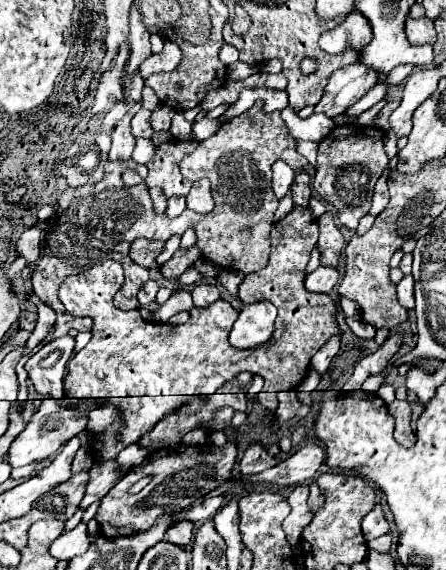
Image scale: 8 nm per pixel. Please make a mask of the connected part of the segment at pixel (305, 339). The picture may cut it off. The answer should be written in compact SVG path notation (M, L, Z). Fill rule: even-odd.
M293 207L293 211L277 221L271 229L271 257L265 269L245 275L241 287L239 287L239 299L245 305L251 303L259 303L259 301L271 301L277 309L279 309L279 317L275 321L275 337L271 339L271 345L263 345L259 349L253 351L239 351L235 347L229 345L229 333L233 329L233 323L237 321L237 309L233 309L233 305L225 299L219 299L215 303L211 303L209 307L201 307L201 309L191 309L191 317L187 323L183 325L170 325L161 322L148 322L141 319L139 311L119 311L113 305L113 295L121 289L123 285L123 267L117 261L103 261L95 267L91 267L89 271L77 273L67 277L61 287L59 287L59 299L65 305L65 309L71 315L77 317L91 317L93 319L93 337L89 341L89 345L75 353L75 357L71 357L71 361L67 363L67 377L65 377L65 395L69 397L77 397L77 399L85 399L85 397L103 397L109 399L112 397L125 397L123 401L111 401L115 403L115 407L121 409L123 419L125 419L125 429L117 429L117 425L113 425L109 431L101 433L99 437L95 437L93 441L93 451L97 457L103 457L103 463L95 463L89 471L89 483L87 483L87 493L81 501L81 509L87 509L93 501L103 499L103 495L111 489L111 485L115 485L115 481L119 479L117 471L119 467L113 463L115 455L135 443L143 433L147 433L147 429L151 429L155 425L155 421L159 421L159 417L163 417L165 411L177 409L179 405L185 405L189 401L189 397L175 397L175 395L213 395L217 393L217 389L227 381L233 379L237 373L241 371L251 371L257 373L261 377L265 377L265 387L263 391L269 393L279 393L279 391L291 391L295 387L301 385L301 381L307 377L307 369L309 369L309 361L311 357L331 339L331 337L341 337L343 331L339 327L337 321L337 307L335 301L329 295L315 295L309 293L305 289L305 269L309 263L309 255L313 251L313 247L317 245L317 235L319 235L319 225L317 221L311 217L311 209L303 209L303 207Z

